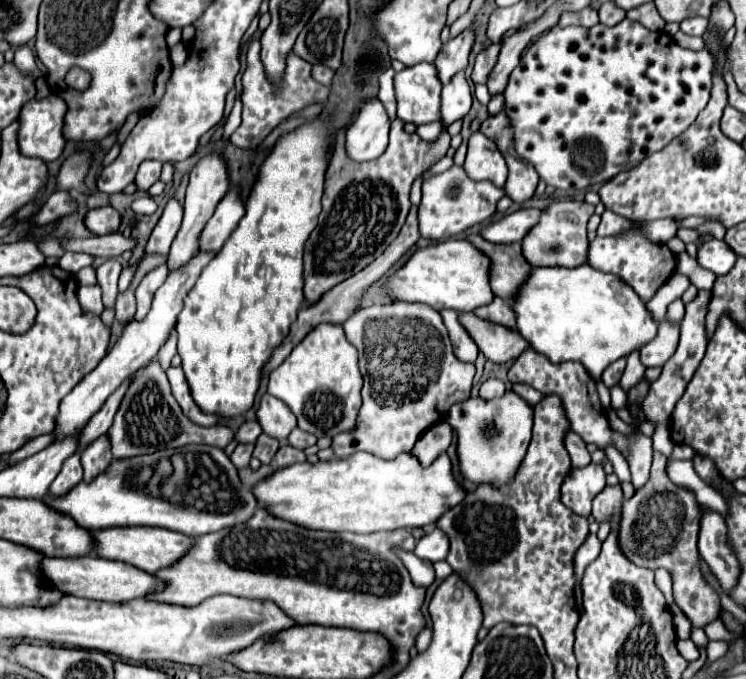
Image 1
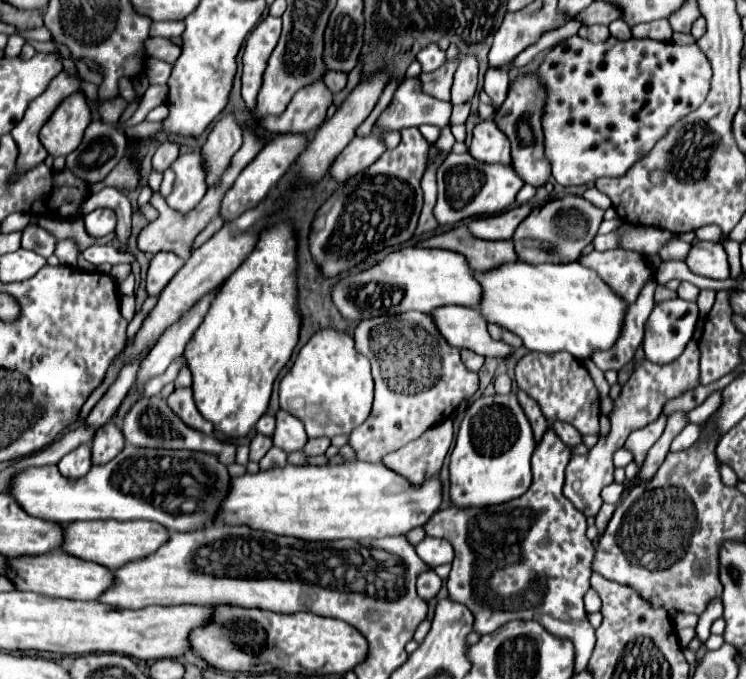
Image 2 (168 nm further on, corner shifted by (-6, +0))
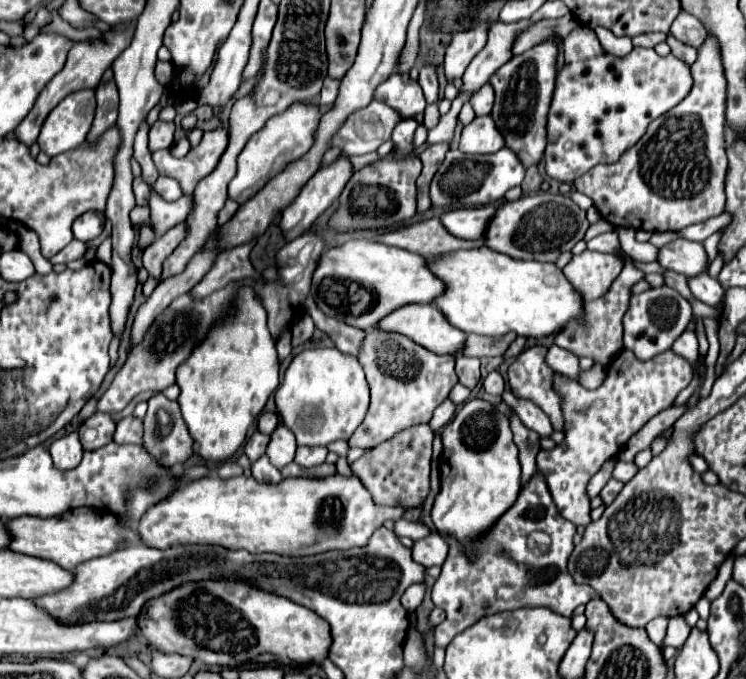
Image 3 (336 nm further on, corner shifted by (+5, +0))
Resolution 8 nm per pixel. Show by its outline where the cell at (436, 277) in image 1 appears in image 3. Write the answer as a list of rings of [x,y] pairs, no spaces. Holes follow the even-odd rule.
[[[349,241],[343,247],[323,253],[311,283],[311,295],[317,307],[325,315],[359,329],[369,329],[377,325],[391,311],[407,303],[433,303],[437,297],[443,295],[443,291],[445,291],[445,283],[429,269],[427,259],[423,255],[417,255],[399,247],[391,247],[385,243],[369,243],[369,241]]]

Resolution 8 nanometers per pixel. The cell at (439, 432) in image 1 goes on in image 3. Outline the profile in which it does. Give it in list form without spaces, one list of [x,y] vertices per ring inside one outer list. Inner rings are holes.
[[[429,425],[409,427],[401,435],[369,449],[351,463],[351,471],[365,483],[371,491],[373,499],[381,505],[403,505],[413,509],[423,503],[429,493],[429,465],[431,465],[431,445],[433,445],[433,429]]]

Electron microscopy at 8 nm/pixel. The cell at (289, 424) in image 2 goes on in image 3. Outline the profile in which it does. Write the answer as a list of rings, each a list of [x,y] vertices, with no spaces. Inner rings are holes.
[[[279,423],[275,427],[275,431],[271,433],[271,441],[267,445],[267,457],[271,459],[271,463],[277,469],[281,469],[281,467],[285,467],[287,463],[293,461],[295,449],[297,449],[295,435],[283,423]]]

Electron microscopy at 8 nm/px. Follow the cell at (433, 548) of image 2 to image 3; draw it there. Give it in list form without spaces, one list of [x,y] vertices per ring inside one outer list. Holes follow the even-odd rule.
[[[431,533],[429,537],[415,541],[411,553],[413,553],[413,559],[417,563],[421,563],[423,567],[441,565],[445,561],[445,555],[447,555],[447,543],[439,535]]]

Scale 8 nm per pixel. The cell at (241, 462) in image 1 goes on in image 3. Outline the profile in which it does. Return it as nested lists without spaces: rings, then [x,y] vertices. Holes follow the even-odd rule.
[[[255,431],[255,433],[247,439],[247,443],[245,443],[245,455],[249,457],[251,463],[257,461],[257,459],[265,453],[267,443],[269,443],[269,435],[263,435],[263,433],[259,433],[259,431]]]

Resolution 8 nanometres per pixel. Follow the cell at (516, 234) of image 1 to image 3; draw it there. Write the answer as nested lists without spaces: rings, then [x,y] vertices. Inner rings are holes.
[[[485,205],[485,207],[473,207],[473,209],[455,209],[445,211],[441,215],[441,221],[445,223],[447,231],[461,239],[481,239],[487,231],[489,221],[493,219],[497,211],[497,205]]]

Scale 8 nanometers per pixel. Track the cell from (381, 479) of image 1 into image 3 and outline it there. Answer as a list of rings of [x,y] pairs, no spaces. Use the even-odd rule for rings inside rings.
[[[329,475],[329,477],[321,477],[321,479],[309,479],[309,477],[291,477],[291,479],[283,479],[279,483],[259,483],[253,477],[231,477],[231,479],[221,479],[221,477],[203,477],[197,481],[187,483],[185,487],[181,487],[181,491],[177,491],[177,495],[171,495],[169,499],[165,499],[165,503],[157,503],[157,507],[151,507],[145,515],[145,519],[139,521],[137,533],[141,535],[141,541],[149,547],[157,547],[157,549],[165,549],[177,543],[217,543],[221,547],[229,547],[229,549],[247,549],[253,553],[261,553],[261,551],[273,551],[279,555],[315,555],[321,551],[329,551],[329,549],[351,549],[351,547],[363,547],[375,529],[379,529],[387,519],[391,521],[399,521],[405,515],[405,507],[385,507],[385,505],[377,505],[373,501],[373,495],[365,489],[365,485],[361,483],[361,479],[357,479],[357,475]]]

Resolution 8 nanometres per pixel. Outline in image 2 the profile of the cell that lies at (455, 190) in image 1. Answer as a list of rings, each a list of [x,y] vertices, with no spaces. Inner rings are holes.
[[[450,153],[438,169],[438,203],[434,215],[440,225],[454,225],[468,217],[494,215],[510,209],[516,201],[516,193],[524,187],[524,181],[510,165],[480,163],[470,153]]]

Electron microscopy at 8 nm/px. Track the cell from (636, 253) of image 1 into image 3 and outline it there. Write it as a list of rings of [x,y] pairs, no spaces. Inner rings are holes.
[[[583,251],[575,255],[565,267],[565,277],[585,295],[585,301],[593,301],[603,297],[613,279],[621,273],[623,259],[619,255],[599,253],[599,251]]]

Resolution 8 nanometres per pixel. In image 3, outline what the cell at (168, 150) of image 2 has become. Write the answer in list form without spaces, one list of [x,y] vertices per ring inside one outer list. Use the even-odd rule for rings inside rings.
[[[157,121],[149,131],[149,151],[169,149],[173,145],[173,133],[175,133],[175,125],[173,123]]]

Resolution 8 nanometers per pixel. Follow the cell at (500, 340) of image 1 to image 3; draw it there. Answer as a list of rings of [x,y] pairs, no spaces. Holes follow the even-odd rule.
[[[415,303],[415,305],[399,307],[397,311],[389,313],[385,319],[381,319],[379,327],[383,331],[401,333],[401,335],[413,339],[415,343],[421,343],[429,351],[435,351],[437,355],[459,355],[465,349],[465,343],[467,343],[467,333],[457,331],[457,327],[453,327],[445,319],[445,315],[437,307],[433,307],[433,305],[417,305]]]

